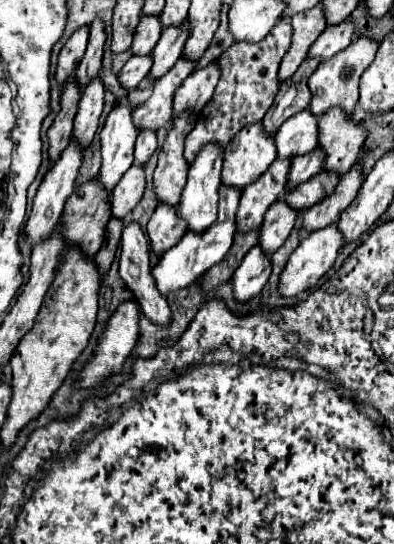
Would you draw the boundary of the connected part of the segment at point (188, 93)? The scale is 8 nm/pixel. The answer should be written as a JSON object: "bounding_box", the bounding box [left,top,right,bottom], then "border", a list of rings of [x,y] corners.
{"bounding_box":[174,60,220,116],"border":[[[218,60],[194,70],[178,88],[174,98],[174,116],[178,116],[184,110],[194,110],[196,114],[206,106],[206,102],[212,98],[214,88],[220,80],[220,66]]]}

